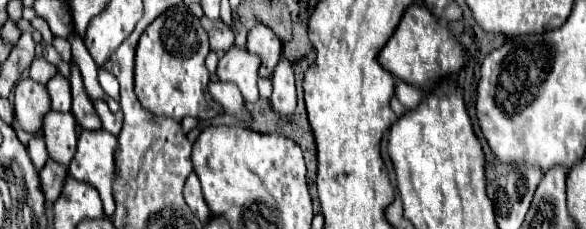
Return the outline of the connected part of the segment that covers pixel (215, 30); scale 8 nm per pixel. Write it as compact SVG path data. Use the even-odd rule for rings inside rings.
M201 17L201 25L209 35L209 43L213 51L227 51L229 47L233 47L233 29L229 25L225 25L223 21L211 21L209 17Z

